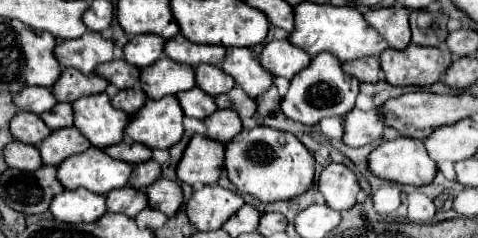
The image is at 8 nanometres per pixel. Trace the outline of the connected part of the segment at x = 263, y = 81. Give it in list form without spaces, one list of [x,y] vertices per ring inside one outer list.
[[[229,49],[221,69],[253,99],[273,85],[273,75],[261,67],[259,57],[251,49]]]

